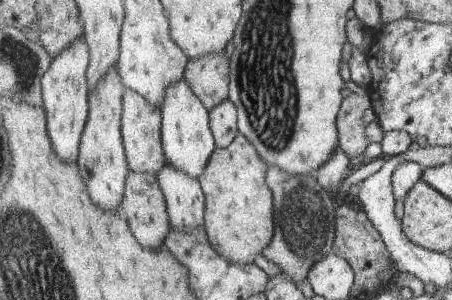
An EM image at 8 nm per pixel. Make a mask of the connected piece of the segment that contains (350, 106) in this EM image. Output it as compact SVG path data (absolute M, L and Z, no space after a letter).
M350 92L344 99L337 118L339 128L339 146L350 160L360 158L368 148L364 112L373 108L371 95L368 92L357 94Z

